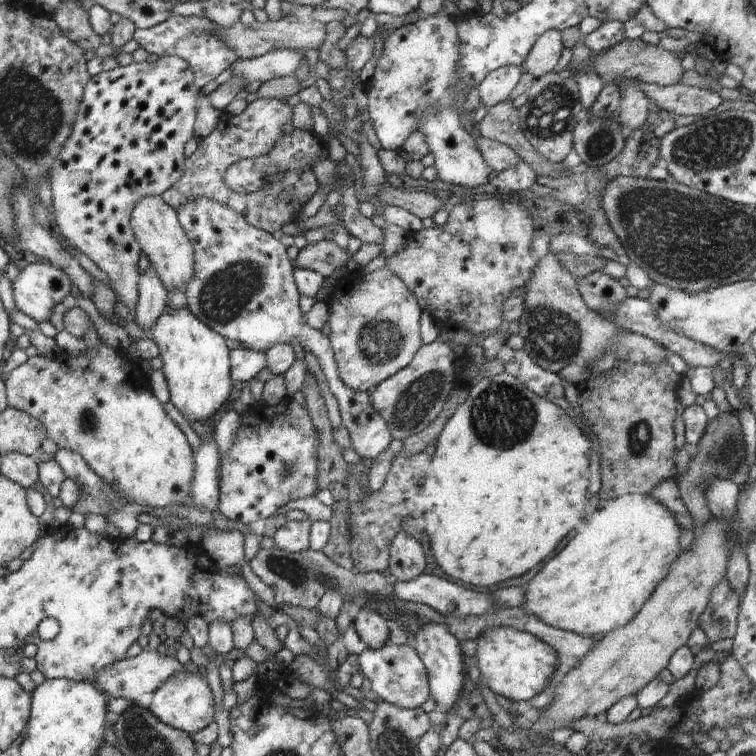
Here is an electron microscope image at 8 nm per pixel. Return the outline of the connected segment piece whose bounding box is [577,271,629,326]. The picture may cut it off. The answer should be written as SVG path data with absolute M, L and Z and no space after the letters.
M594 271L588 276L577 279L577 289L584 304L604 320L618 326L615 311L626 299L626 288L602 271Z

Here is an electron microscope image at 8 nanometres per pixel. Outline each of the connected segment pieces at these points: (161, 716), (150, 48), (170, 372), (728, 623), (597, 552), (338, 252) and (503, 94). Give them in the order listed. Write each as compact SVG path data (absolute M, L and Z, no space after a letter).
M193 672L177 673L162 683L152 696L152 702L147 708L158 720L161 720L166 726L178 729L188 734L196 734L208 723L214 721L215 700L208 686L205 675Z
M172 14L168 20L152 28L135 29L133 39L138 42L140 47L144 47L149 53L158 54L159 57L182 57L190 64L195 76L195 83L201 90L205 84L215 80L221 72L231 68L231 64L238 59L236 53L222 44L213 34L218 27L220 26L204 17L183 17Z
M167 306L159 316L156 324L150 329L149 336L158 346L159 356L162 358L163 366L161 370L166 379L170 394L168 400L174 404L176 410L188 422L209 424L213 414L218 412L228 402L234 385L234 380L231 377L229 349L224 342L224 337L220 336L220 333L208 328L203 322L200 322L186 306L176 311Z
M726 578L713 589L708 606L699 618L699 628L710 642L733 638L737 631L740 600Z
M638 493L622 495L608 500L602 509L590 510L587 515L586 522L582 528L578 528L577 534L538 572L534 578L525 586L524 602L520 608L525 610L544 624L560 629L561 631L568 631L580 636L600 638L606 633L611 633L617 629L626 626L644 606L644 603L653 595L656 587L662 582L662 579L668 574L672 563L680 556L682 549L680 548L680 526L673 513L664 508L655 498L648 495L641 495Z
M324 239L299 250L296 264L297 268L320 273L327 279L335 269L346 266L350 258L346 249L341 249L334 241Z
M516 65L493 70L478 86L480 104L490 108L508 98L512 98L512 92L522 74L520 67Z

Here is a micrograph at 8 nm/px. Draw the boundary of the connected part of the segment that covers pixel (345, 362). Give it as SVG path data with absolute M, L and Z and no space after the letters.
M384 268L369 274L363 273L361 270L356 270L355 272L348 273L346 276L340 278L334 286L332 286L331 293L328 298L328 328L330 332L327 335L329 341L331 342L331 347L333 350L333 357L336 363L337 373L340 377L340 380L351 389L355 391L366 391L370 392L376 388L382 381L385 381L387 378L390 378L393 374L396 374L398 371L401 371L403 368L406 368L414 358L418 349L423 345L420 339L420 316L422 316L422 309L418 305L417 298L414 296L413 292L410 292L410 289L404 284L404 281L396 276L390 269Z

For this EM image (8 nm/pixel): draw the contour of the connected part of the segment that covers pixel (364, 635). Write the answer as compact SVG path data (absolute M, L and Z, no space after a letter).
M369 607L361 608L355 616L352 625L356 629L360 640L369 649L382 648L390 636L390 631L383 616Z

